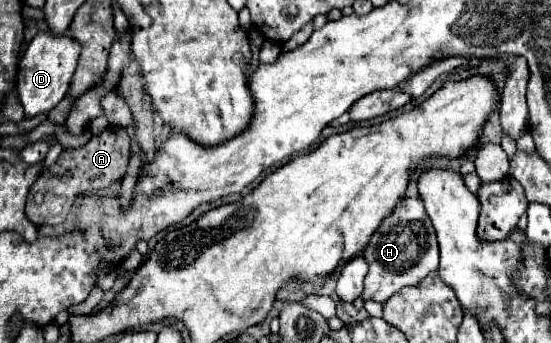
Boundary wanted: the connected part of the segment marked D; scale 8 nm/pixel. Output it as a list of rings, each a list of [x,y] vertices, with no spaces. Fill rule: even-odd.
[[[37,33],[29,43],[25,55],[19,61],[17,89],[19,99],[25,109],[25,117],[33,117],[37,113],[51,111],[67,93],[73,71],[77,67],[77,55],[81,53],[81,45],[69,35],[53,35],[53,33]]]

